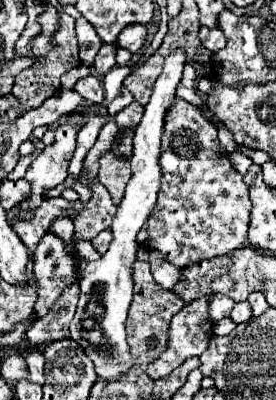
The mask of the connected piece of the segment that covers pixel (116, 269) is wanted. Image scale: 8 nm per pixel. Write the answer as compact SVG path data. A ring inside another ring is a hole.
M183 49L173 51L165 63L163 71L155 81L153 95L149 103L145 105L145 113L141 123L135 129L135 139L133 139L133 157L131 157L131 171L133 177L125 189L125 197L117 209L117 215L113 219L111 231L113 231L113 241L107 249L107 253L99 261L87 263L85 271L81 273L79 285L81 285L81 295L77 303L75 317L69 325L69 337L77 341L83 351L89 355L89 359L95 365L95 373L99 375L97 379L121 379L129 373L129 367L133 367L133 357L129 351L129 345L125 341L125 319L127 311L133 299L133 263L135 255L139 249L137 243L137 233L143 227L145 219L151 215L157 193L159 193L159 183L161 183L161 167L159 167L159 143L163 135L163 117L173 103L175 97L175 87L181 81L183 67L187 63L187 55Z

